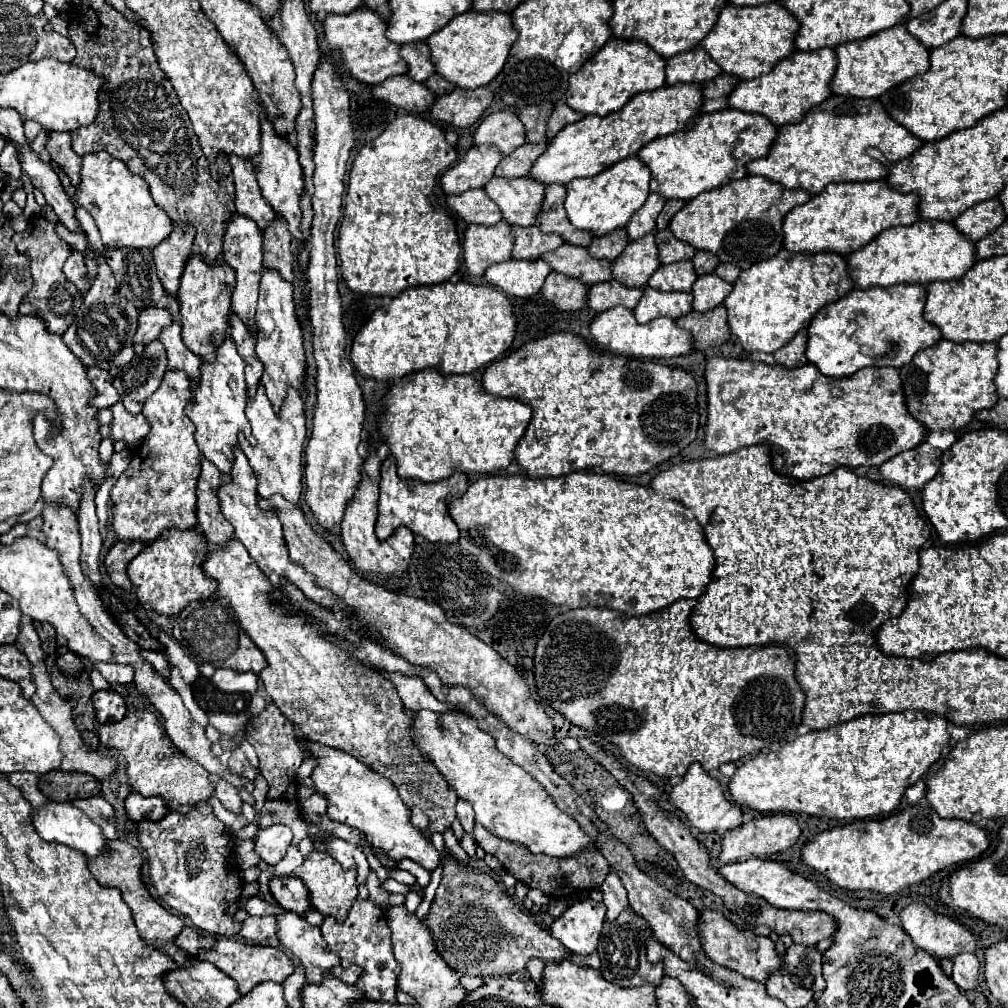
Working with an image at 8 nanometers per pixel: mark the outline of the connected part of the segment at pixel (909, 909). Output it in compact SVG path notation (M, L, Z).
M912 902L908 904L902 912L900 912L900 922L902 922L902 928L904 932L912 938L912 942L926 950L928 954L932 954L934 958L954 958L956 954L960 952L974 952L976 950L976 940L974 936L964 928L960 926L958 922L950 920L948 916L942 916L942 914L936 914L934 910L930 910L926 904L922 902Z

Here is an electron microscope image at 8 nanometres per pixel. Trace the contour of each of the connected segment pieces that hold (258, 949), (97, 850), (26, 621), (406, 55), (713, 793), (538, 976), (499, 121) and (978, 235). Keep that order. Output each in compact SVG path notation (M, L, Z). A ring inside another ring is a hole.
M218 938L216 944L214 944L214 950L200 952L198 958L212 962L216 968L220 968L230 978L234 978L242 996L246 996L246 992L250 992L254 986L258 986L266 980L282 984L294 972L294 962L280 948L244 944L244 942L234 942L234 940L228 940L228 938Z
M48 802L36 808L34 826L44 840L66 844L84 852L88 858L102 856L108 848L108 840L98 824L70 802Z
M22 616L22 628L16 640L16 646L28 656L28 660L32 664L38 664L44 660L44 652L40 648L40 638L32 626L32 620L28 616Z
M418 42L418 44L404 44L402 46L402 58L408 62L410 70L408 76L416 82L424 82L428 80L436 70L434 64L430 60L430 48L426 42Z
M692 764L688 774L684 776L682 784L674 786L672 792L670 792L670 802L682 810L688 820L692 822L694 828L698 828L700 832L718 832L718 834L724 834L732 828L738 828L740 824L744 824L744 810L736 804L732 804L730 800L726 800L724 796L724 790L720 786L720 782L716 778L712 778L708 772L702 770L700 764Z
M530 960L528 966L526 966L526 970L530 972L530 976L532 976L532 980L536 984L542 982L542 972L544 972L544 962L542 960Z
M494 112L486 116L476 134L474 144L494 144L504 156L526 142L526 128L514 112Z
M992 198L968 208L964 214L960 214L954 220L954 224L966 238L976 242L988 236L990 232L994 232L1004 220L1006 220L1006 214L1000 200Z

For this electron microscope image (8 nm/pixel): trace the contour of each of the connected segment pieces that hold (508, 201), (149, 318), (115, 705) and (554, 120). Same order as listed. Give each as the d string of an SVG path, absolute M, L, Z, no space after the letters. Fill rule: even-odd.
M492 178L486 186L484 186L486 194L498 204L498 208L504 214L504 220L508 220L510 224L518 224L518 226L534 226L538 222L538 214L540 214L540 206L544 200L544 184L538 184L534 178L518 178L518 180L510 180L510 178Z
M150 306L144 312L140 312L140 322L138 322L138 330L134 336L134 342L138 344L150 344L152 340L158 338L158 332L162 332L162 328L170 326L170 312L166 308L158 308L158 306Z
M114 690L94 692L92 702L94 702L94 708L96 708L96 720L100 724L118 722L126 714L126 702L124 702L124 698L118 692L114 692Z
M560 100L560 102L556 104L550 120L548 120L548 140L552 140L564 126L568 126L568 124L572 124L572 122L578 122L578 120L582 120L582 118L584 118L584 114L572 110L566 102Z

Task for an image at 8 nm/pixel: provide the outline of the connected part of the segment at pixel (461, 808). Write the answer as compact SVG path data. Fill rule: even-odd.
M458 798L458 802L456 802L456 814L458 814L460 822L462 822L462 828L466 832L472 832L472 828L474 828L474 810L470 808L470 804L466 804L466 800Z

